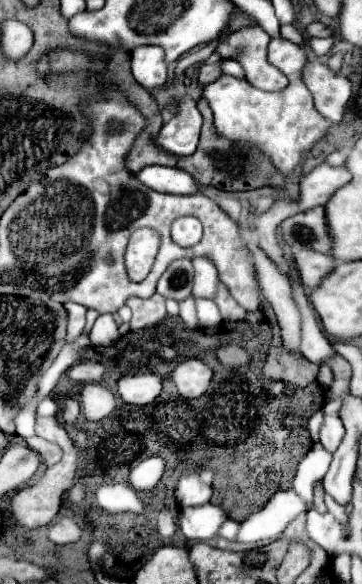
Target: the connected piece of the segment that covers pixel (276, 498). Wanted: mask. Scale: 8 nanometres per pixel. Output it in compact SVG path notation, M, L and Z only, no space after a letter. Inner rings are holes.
M279 490L267 500L267 504L259 512L251 514L241 524L235 542L273 542L281 538L287 524L305 510L305 502L293 490Z

